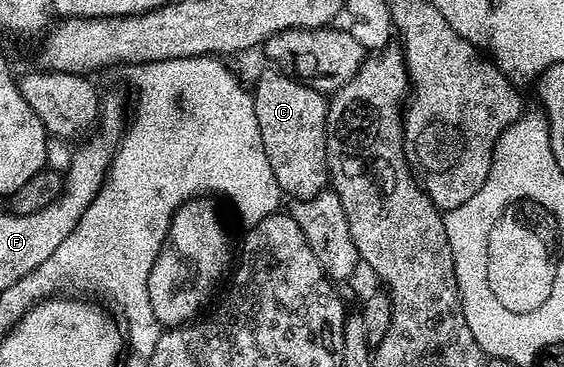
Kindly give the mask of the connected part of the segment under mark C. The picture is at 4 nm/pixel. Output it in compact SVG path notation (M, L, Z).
M276 68L268 69L251 86L263 152L267 152L273 178L282 195L290 194L293 200L310 198L330 185L325 139L327 98L320 90L312 90Z

